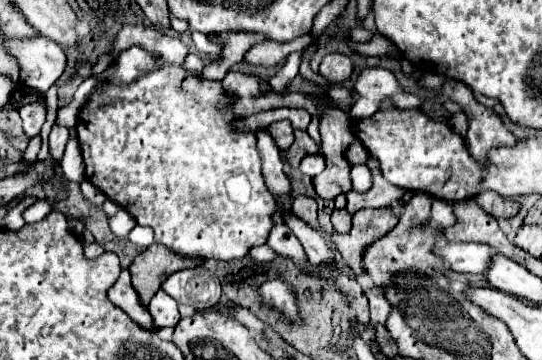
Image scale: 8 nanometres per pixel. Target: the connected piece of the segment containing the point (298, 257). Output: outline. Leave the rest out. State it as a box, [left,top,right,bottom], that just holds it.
[267,223,311,275]

